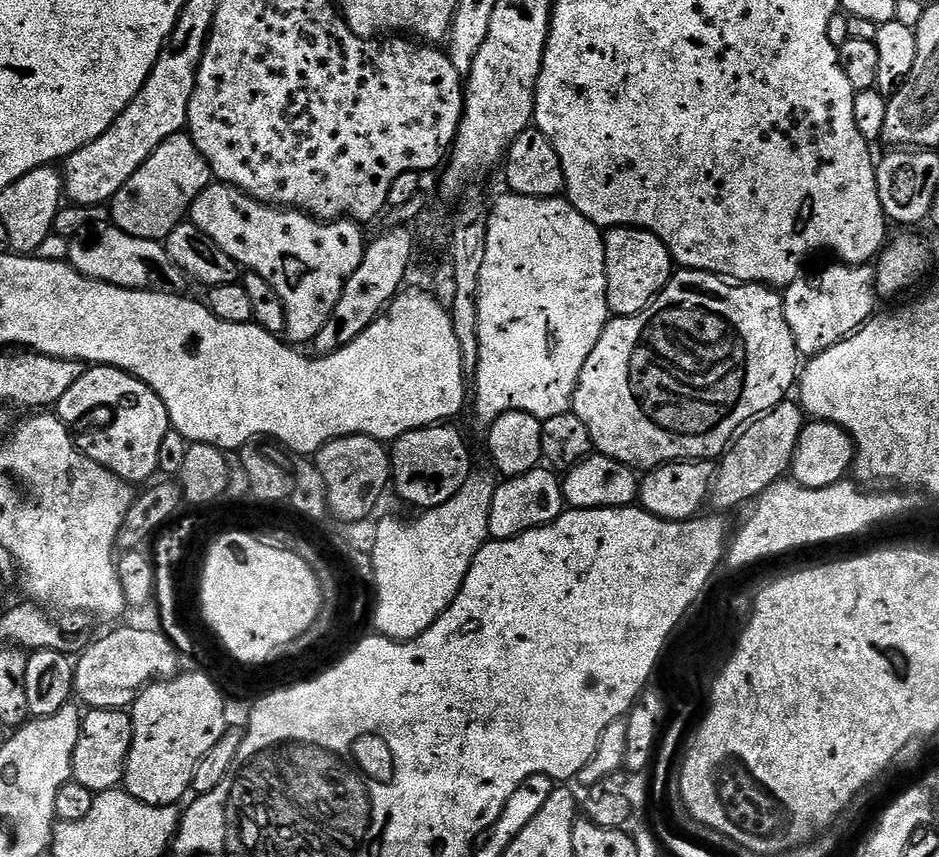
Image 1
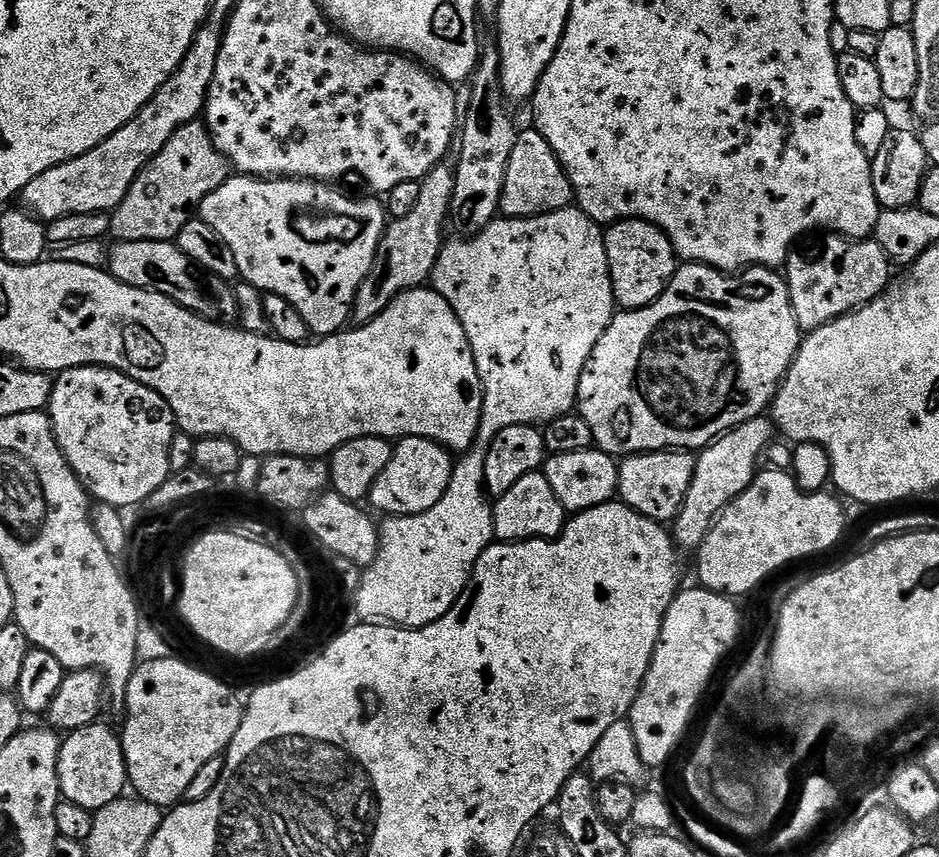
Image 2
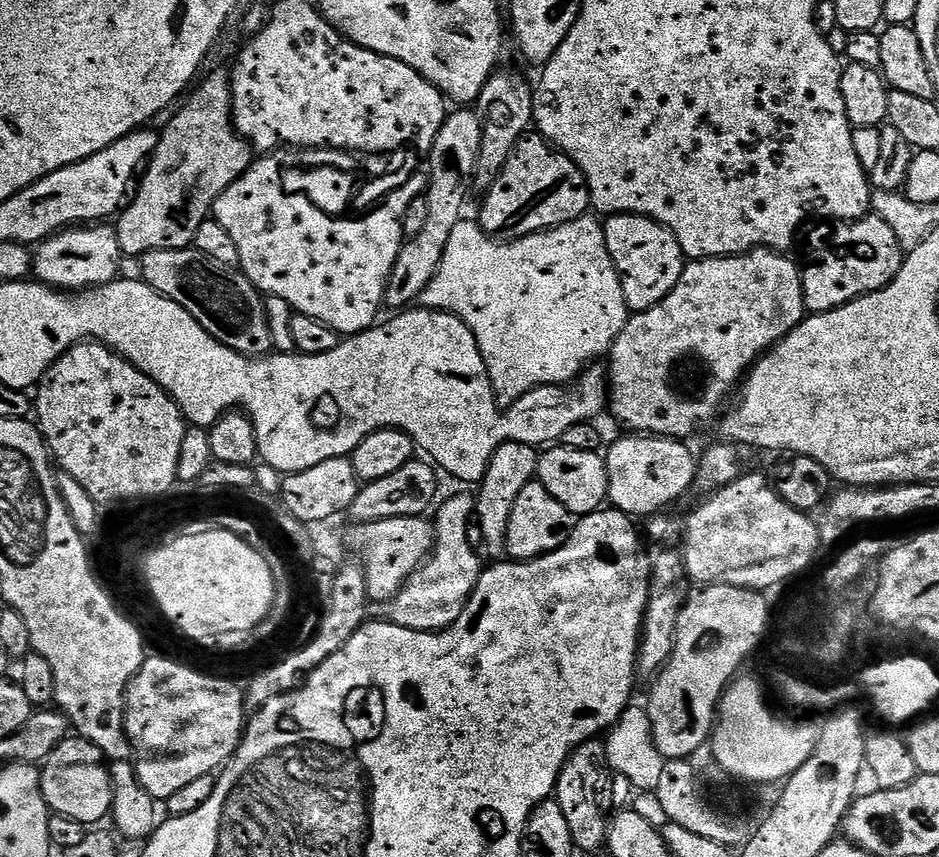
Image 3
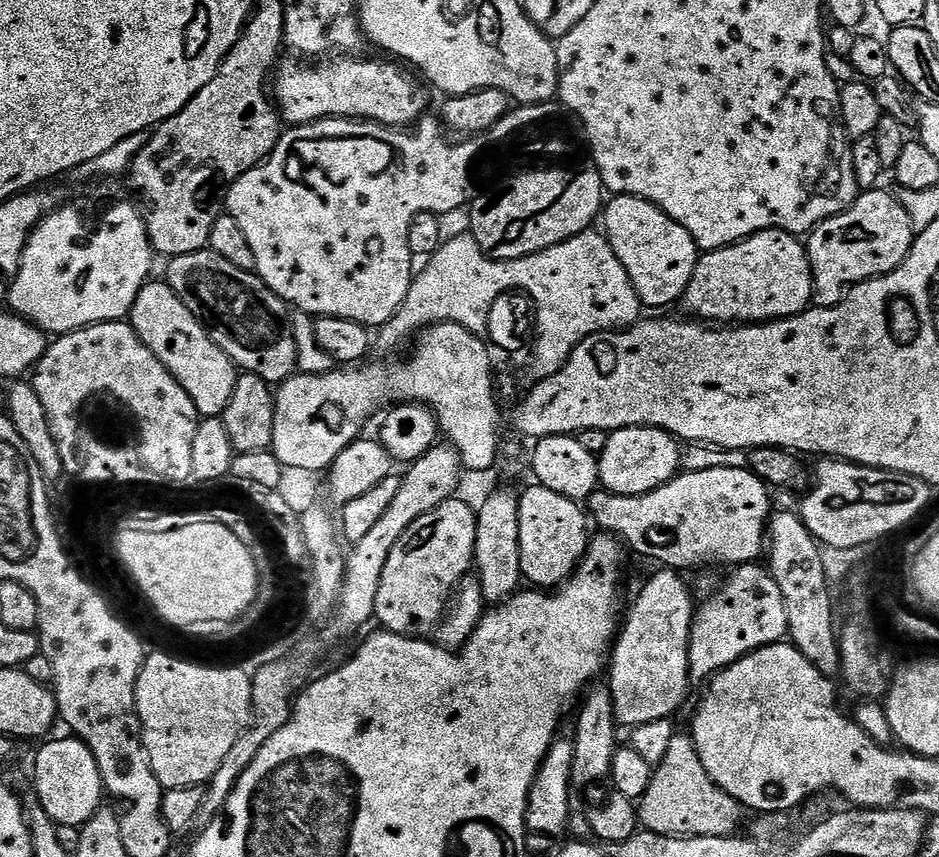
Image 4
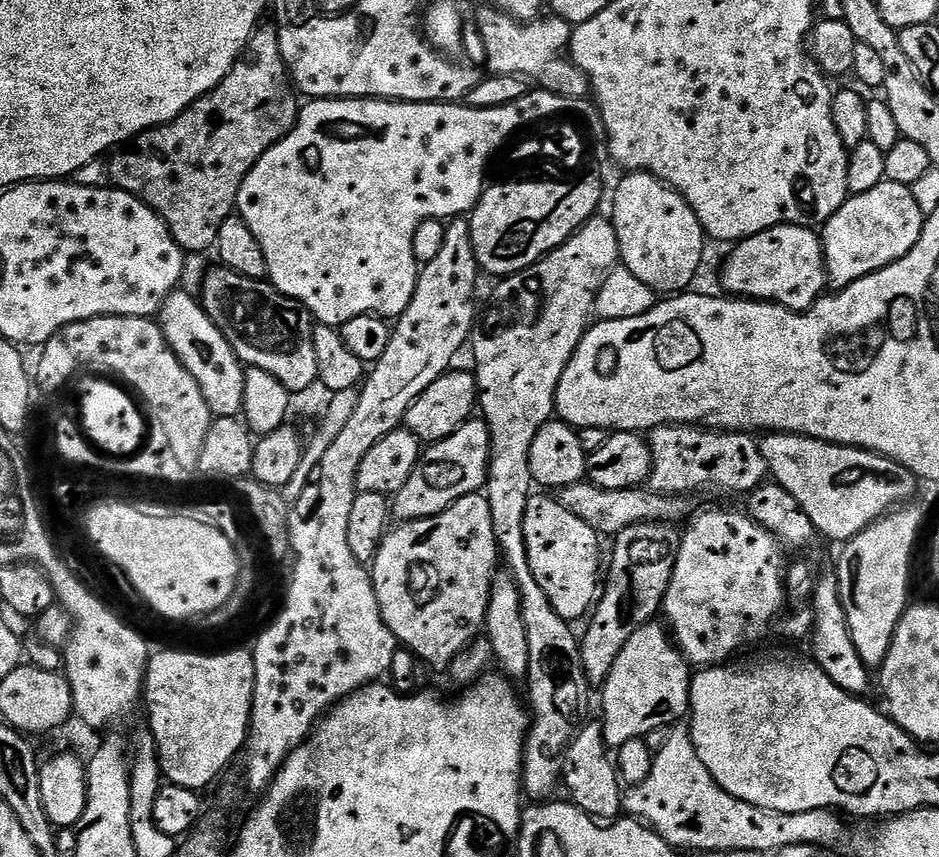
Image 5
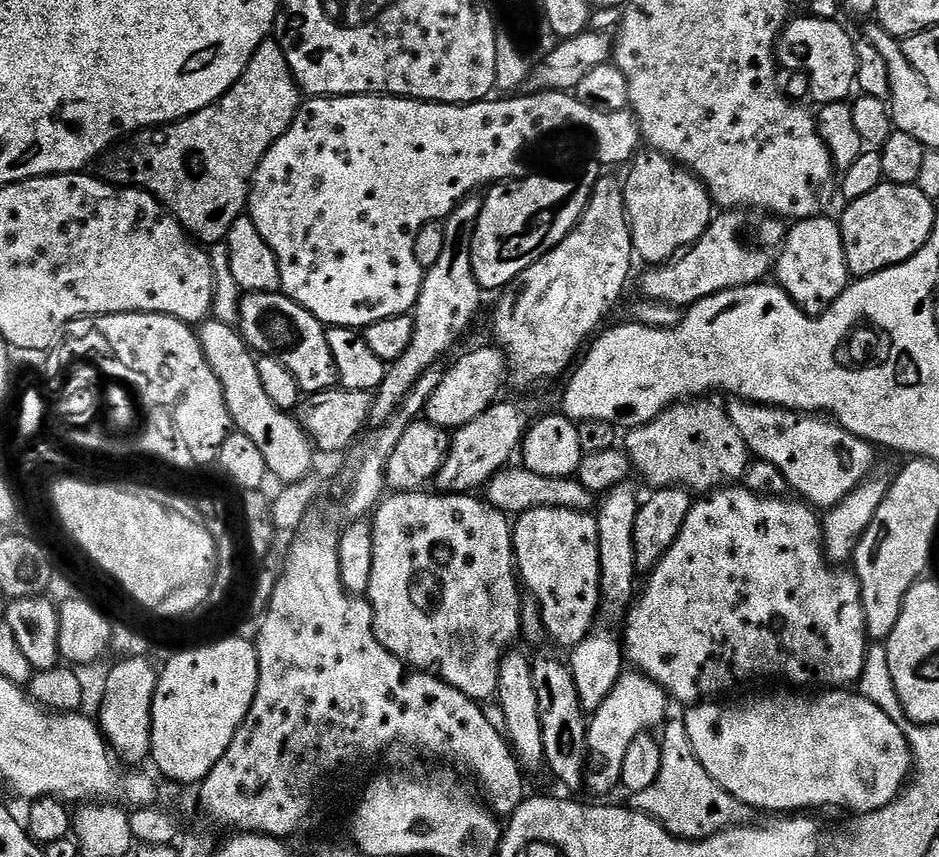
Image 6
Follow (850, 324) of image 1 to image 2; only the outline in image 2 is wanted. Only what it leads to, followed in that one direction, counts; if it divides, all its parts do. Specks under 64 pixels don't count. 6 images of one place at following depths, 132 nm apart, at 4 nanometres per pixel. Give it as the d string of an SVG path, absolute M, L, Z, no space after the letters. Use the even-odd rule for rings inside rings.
M839 234L827 238L824 253L816 261L803 260L796 254L789 255L786 261L790 306L804 334L869 304L874 297L881 296L890 283L890 261L875 238L845 238Z

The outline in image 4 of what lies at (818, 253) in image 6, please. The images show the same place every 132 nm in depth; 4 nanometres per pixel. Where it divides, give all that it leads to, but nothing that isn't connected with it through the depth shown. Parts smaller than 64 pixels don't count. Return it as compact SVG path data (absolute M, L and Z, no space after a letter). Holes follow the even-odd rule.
M777 228L755 232L729 248L719 248L701 255L692 275L690 286L686 286L682 305L689 317L699 318L704 322L719 322L724 326L743 326L763 324L770 320L783 320L790 316L799 316L813 303L812 271L808 261L808 250L800 244L795 235Z

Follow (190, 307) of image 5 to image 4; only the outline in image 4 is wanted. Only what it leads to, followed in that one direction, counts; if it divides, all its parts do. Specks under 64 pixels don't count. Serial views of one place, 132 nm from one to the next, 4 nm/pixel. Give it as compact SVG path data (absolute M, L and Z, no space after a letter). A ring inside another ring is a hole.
M149 282L132 307L130 317L132 329L142 342L166 366L166 370L190 394L201 417L220 416L236 389L238 369L232 359L208 336L208 331L174 294L167 283Z

